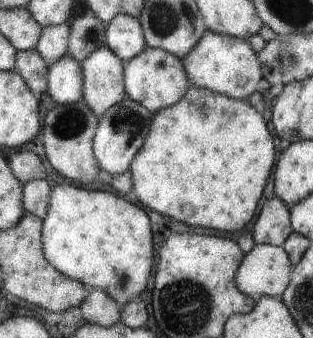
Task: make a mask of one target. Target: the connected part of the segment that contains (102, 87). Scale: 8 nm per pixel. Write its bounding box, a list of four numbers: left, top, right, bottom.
[80,48,127,117]

